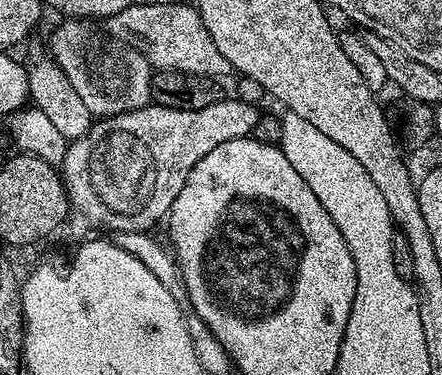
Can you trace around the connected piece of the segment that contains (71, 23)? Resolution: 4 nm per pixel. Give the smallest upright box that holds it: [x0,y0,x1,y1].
[47,18,153,118]

